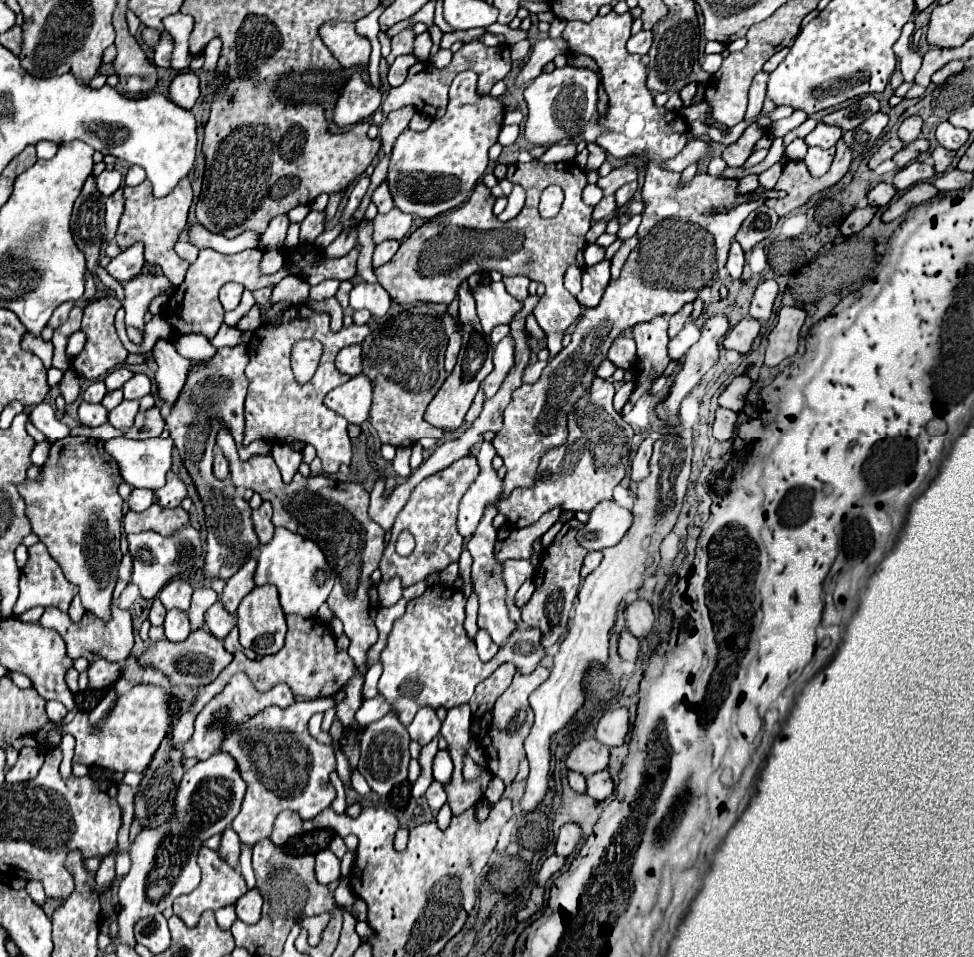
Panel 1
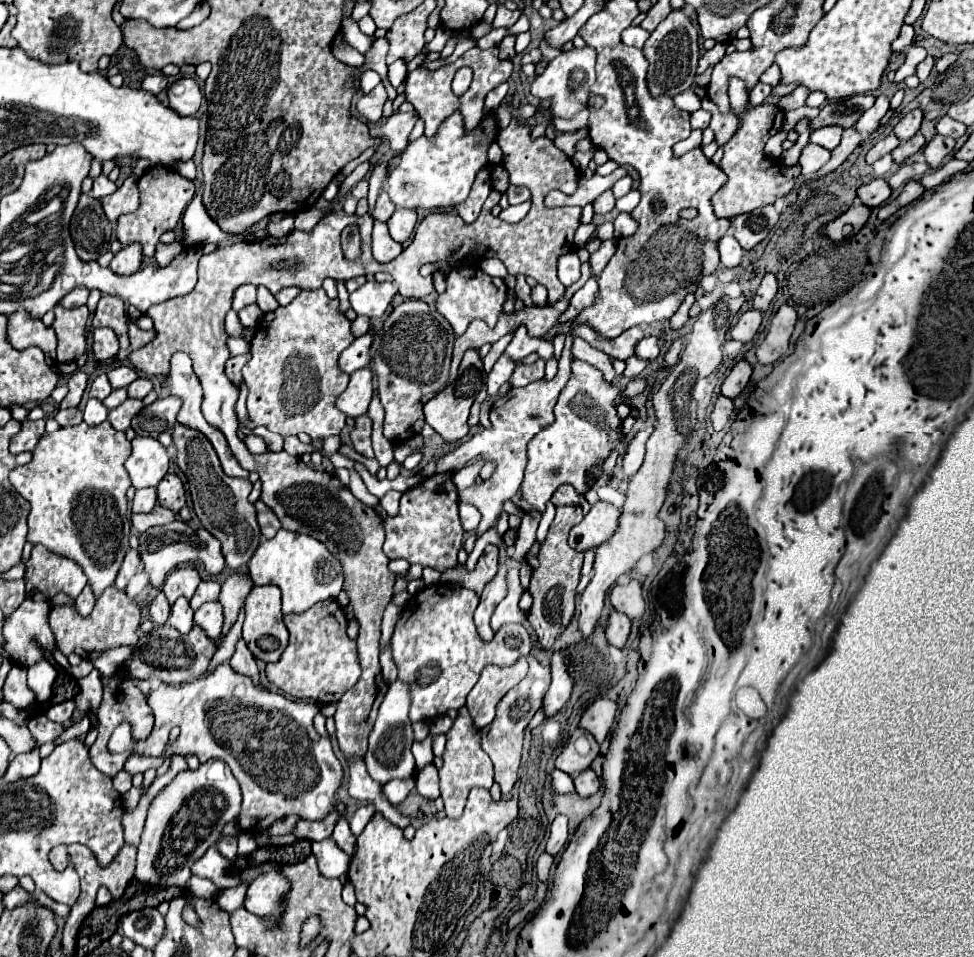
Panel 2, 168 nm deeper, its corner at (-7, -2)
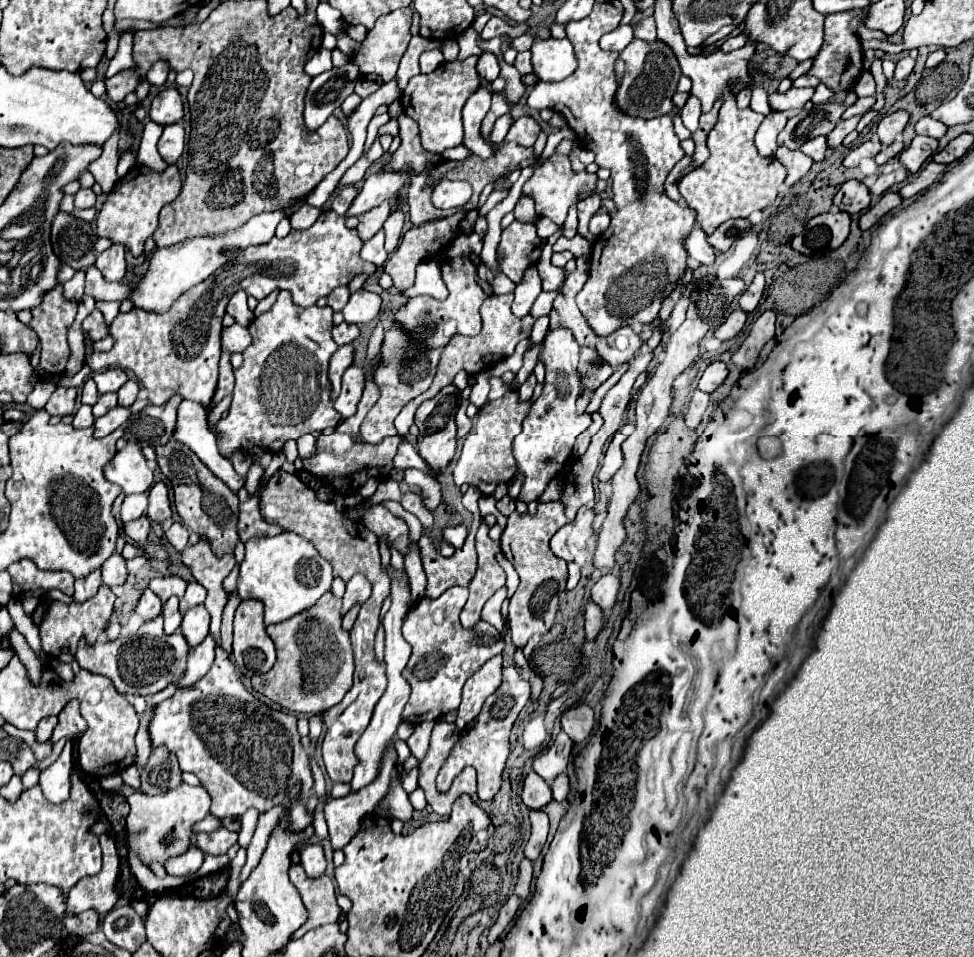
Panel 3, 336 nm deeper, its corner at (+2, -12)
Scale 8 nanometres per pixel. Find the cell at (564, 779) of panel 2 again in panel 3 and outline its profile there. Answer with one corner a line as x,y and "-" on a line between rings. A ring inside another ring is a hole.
530,772
524,780
524,786
522,786
522,802
532,810
540,810
550,800
552,800
550,786
536,772

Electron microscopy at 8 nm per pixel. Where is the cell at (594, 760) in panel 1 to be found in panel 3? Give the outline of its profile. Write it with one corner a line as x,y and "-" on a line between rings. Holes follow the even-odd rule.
560,732
552,742
552,746
540,756
536,756
534,772
540,774
548,784
552,784
558,774
566,772
572,756
572,746
574,746
572,740
564,732

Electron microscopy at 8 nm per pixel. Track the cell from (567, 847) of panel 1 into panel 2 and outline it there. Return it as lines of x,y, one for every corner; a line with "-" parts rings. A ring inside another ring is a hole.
557,816
551,824
551,834
549,834
549,840
547,840
547,846
545,850
549,854
557,854
561,852
569,842
569,830
567,830
567,816

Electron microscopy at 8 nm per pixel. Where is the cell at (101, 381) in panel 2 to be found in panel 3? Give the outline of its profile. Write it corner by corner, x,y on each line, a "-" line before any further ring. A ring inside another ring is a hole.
88,378
84,382
84,390
82,390
82,404
88,404
88,406
94,406
98,402
98,390
96,390
96,384
92,378

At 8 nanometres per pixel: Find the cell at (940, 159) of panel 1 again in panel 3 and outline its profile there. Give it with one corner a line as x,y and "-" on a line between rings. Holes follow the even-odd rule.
916,136
912,140
912,144
908,148
904,148
904,152
900,154
900,162
912,172
916,174
922,164
932,158
938,152
938,140
928,138
928,136

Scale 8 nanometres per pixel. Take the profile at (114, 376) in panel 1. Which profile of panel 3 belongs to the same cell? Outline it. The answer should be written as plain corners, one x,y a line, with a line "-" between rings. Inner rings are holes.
114,368
114,370
106,370
106,372
100,372
100,374
94,374
92,378
94,378
94,382
96,382
100,394
118,392
120,386
126,384
126,380
128,380
128,376
124,374
124,370
120,370
120,368

